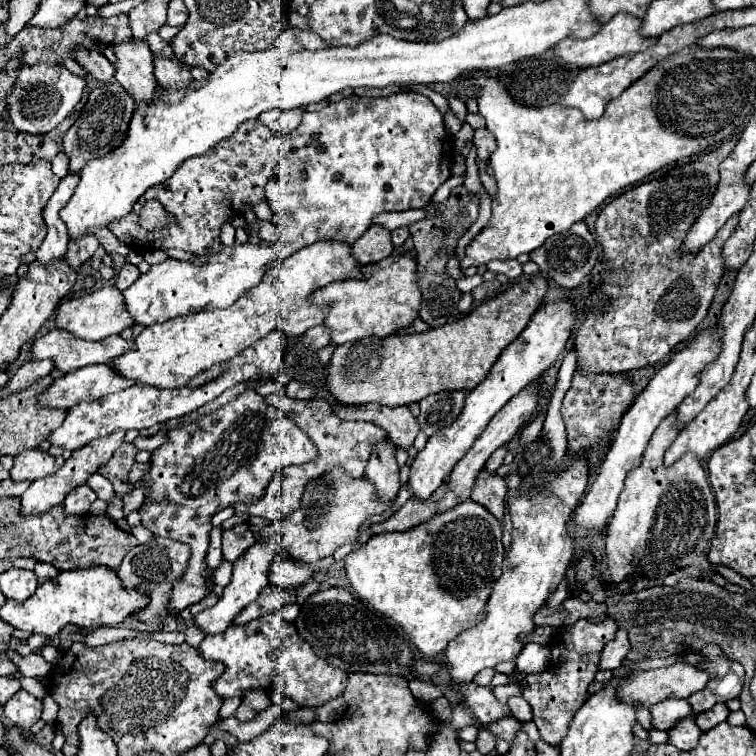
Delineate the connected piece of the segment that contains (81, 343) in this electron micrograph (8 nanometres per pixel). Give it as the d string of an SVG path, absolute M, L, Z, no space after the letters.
M52 330L42 338L36 338L32 344L32 358L44 360L52 358L56 368L64 372L72 372L84 368L88 364L102 364L122 356L132 348L132 340L124 340L122 336L108 336L98 342L90 342L74 336L66 330Z

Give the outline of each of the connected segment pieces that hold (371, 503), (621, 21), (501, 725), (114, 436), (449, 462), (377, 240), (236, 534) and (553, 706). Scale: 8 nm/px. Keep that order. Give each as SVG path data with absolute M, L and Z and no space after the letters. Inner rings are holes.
M326 472L322 480L314 480L306 486L302 506L292 516L286 516L266 526L258 532L258 536L274 536L276 532L284 532L280 546L294 560L316 564L318 560L332 556L336 548L344 544L354 544L358 540L360 526L366 522L366 518L372 514L388 512L392 504L394 502L378 502L378 492L374 492L374 486L364 476L360 480L350 480L346 472Z
M616 14L594 36L590 36L590 38L564 38L562 44L554 46L554 52L564 62L572 62L572 64L576 64L580 68L598 66L602 62L610 62L610 60L614 60L618 56L624 56L624 54L642 52L642 50L650 48L650 44L656 44L658 42L658 38L646 38L646 36L638 34L638 26L642 26L642 22L638 18L626 16L626 14Z
M504 716L502 720L494 720L494 724L488 724L488 726L486 726L488 732L492 732L494 736L506 740L508 744L514 740L514 736L516 736L516 732L518 732L520 728L522 728L522 724L520 724L514 716Z
M112 432L110 436L100 436L98 440L92 440L90 444L86 444L84 448L74 450L72 456L64 462L64 466L58 472L30 484L30 488L22 494L22 512L24 514L42 514L42 512L50 510L52 506L62 504L66 494L72 492L78 484L86 484L88 476L92 476L100 468L100 464L106 464L122 442L124 442L124 432Z
M560 300L538 308L538 312L528 322L526 330L512 344L508 344L504 352L498 356L488 376L474 390L468 392L464 408L460 416L454 420L454 424L428 438L424 450L418 452L410 468L408 484L414 490L414 498L420 500L430 498L436 492L436 488L446 480L446 476L450 476L454 464L458 464L458 460L472 448L474 440L482 434L482 430L488 426L492 416L512 396L516 396L524 386L528 386L530 380L534 382L544 370L548 370L554 364L558 354L566 348L566 342L572 336L572 328L576 324L576 312L572 306L574 306L572 300Z
M372 224L356 242L354 242L354 256L361 265L370 262L380 262L382 258L390 256L394 246L390 242L390 232L384 226Z
M238 524L238 526L232 526L228 530L222 532L222 556L228 560L228 562L234 562L236 558L240 558L246 548L250 548L252 544L256 542L252 530L250 530L250 524Z
M606 616L606 620L600 624L578 620L570 628L558 628L562 636L554 636L554 640L550 642L550 666L538 674L514 670L514 674L510 676L512 682L522 686L522 696L532 708L532 720L544 742L558 746L560 740L566 736L568 724L574 718L574 710L580 708L588 698L588 686L594 680L594 674L598 672L600 652L606 646L606 642L614 640L616 630L618 626L614 626L614 620L610 620L610 616ZM516 676L520 676L522 680L516 680Z

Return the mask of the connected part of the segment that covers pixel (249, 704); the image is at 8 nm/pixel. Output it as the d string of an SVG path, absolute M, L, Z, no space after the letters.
M262 688L254 690L254 692L246 692L246 696L242 696L242 704L236 710L236 718L246 722L252 720L256 714L260 714L262 710L266 710L272 704L268 692L262 692Z

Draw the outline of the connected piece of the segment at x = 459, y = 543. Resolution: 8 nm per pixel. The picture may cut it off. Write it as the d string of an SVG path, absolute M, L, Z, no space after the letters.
M466 500L432 516L426 524L420 524L410 532L372 536L362 548L350 552L344 560L352 594L372 606L379 615L398 624L424 656L436 658L444 652L450 640L486 614L486 602L490 598L492 584L500 576L502 558L502 524L486 508L478 506L474 500Z

